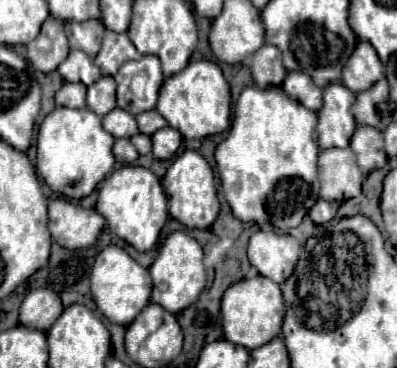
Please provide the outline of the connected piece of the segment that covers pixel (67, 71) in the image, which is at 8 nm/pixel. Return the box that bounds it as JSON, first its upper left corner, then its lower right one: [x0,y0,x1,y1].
[57,50,101,86]

